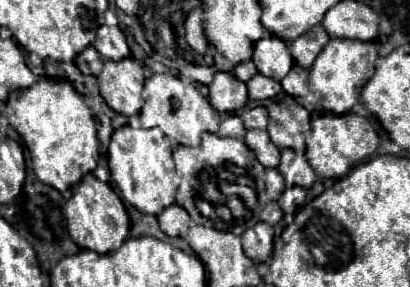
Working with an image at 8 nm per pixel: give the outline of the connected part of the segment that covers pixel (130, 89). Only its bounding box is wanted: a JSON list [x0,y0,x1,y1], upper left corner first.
[97,58,143,116]

